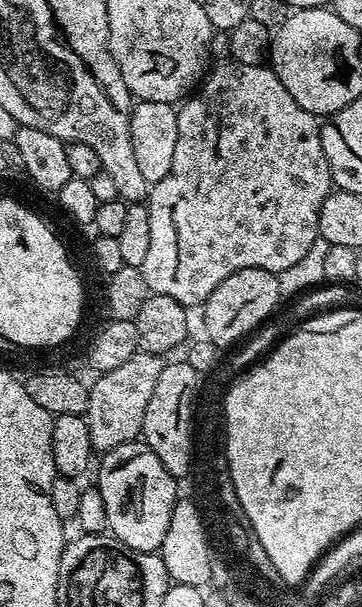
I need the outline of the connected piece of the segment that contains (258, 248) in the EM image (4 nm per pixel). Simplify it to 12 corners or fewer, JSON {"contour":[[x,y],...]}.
{"contour":[[227,62],[178,108],[141,267],[188,310],[288,270],[332,190],[319,117]]}

